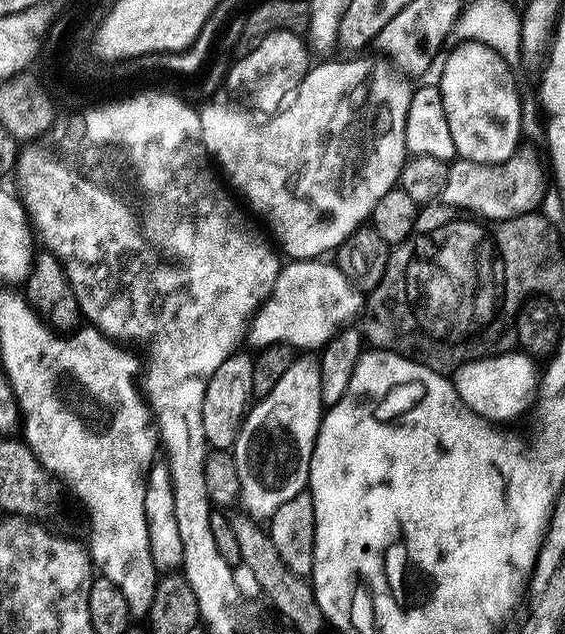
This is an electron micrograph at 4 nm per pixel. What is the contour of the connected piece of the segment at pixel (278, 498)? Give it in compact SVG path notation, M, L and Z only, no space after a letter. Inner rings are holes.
M302 354L288 366L284 378L272 386L272 394L261 397L246 413L242 428L232 449L234 461L240 474L242 496L254 495L247 504L245 511L255 518L268 518L282 506L288 498L305 491L310 483L310 459L314 453L314 443L318 437L318 427L322 425L324 405L322 403L322 365L310 354Z

